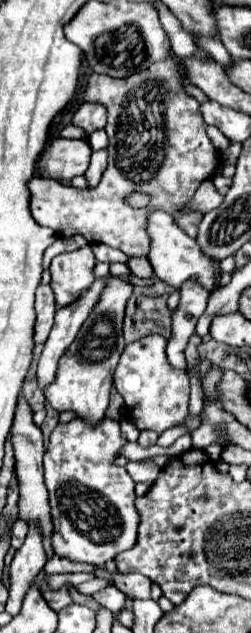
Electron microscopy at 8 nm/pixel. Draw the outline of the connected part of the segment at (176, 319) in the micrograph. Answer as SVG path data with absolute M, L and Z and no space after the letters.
M194 279L190 283L182 285L180 289L180 303L176 311L172 313L172 337L168 339L166 347L166 357L172 367L176 369L186 369L186 359L184 359L184 349L188 345L190 335L194 333L196 321L206 309L206 289L198 287Z

